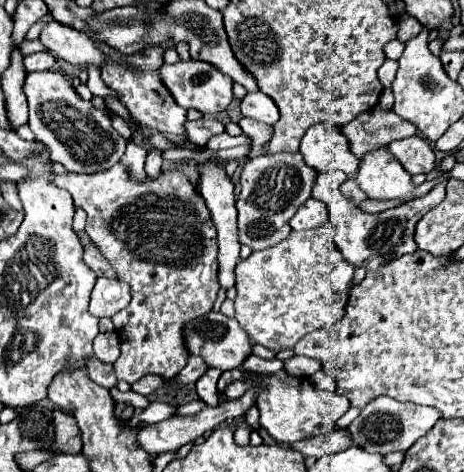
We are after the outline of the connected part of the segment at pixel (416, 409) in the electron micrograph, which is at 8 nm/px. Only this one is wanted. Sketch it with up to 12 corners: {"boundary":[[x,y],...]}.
{"boundary":[[377,397],[349,425],[373,453],[407,451],[441,419],[435,407]]}

